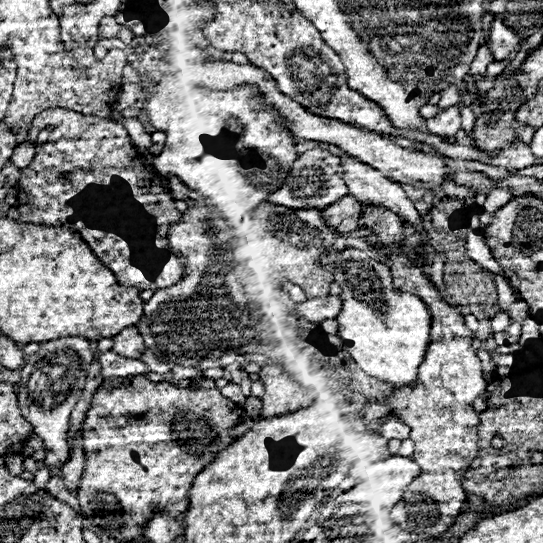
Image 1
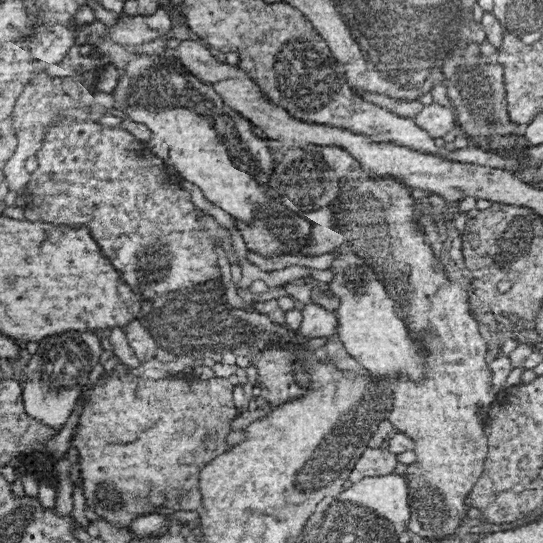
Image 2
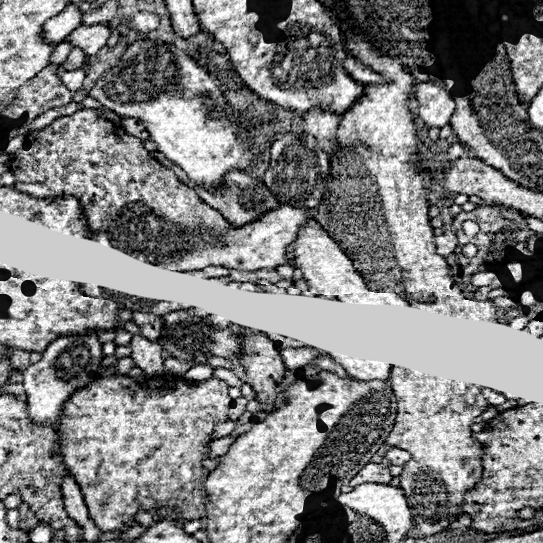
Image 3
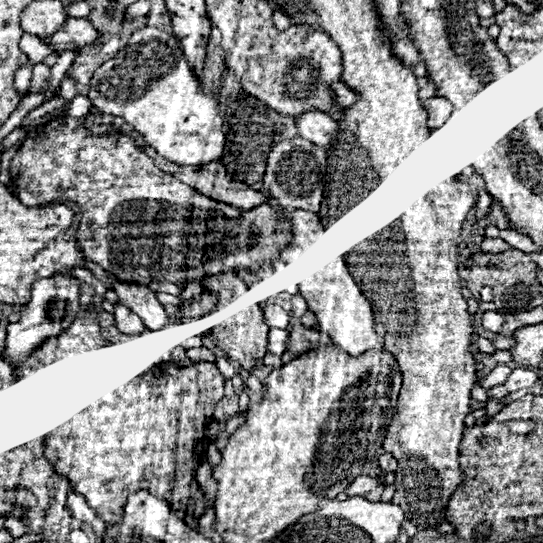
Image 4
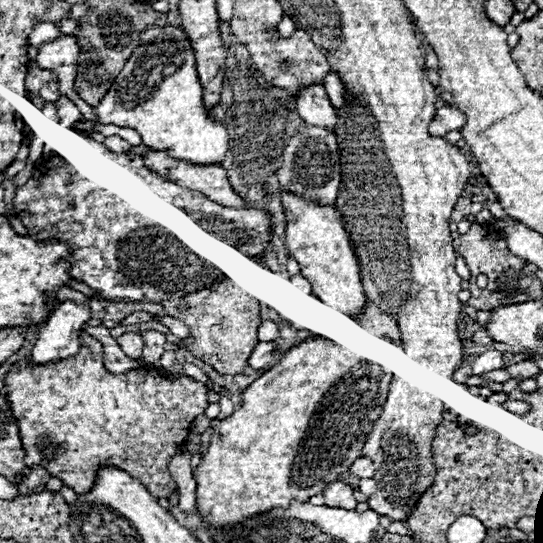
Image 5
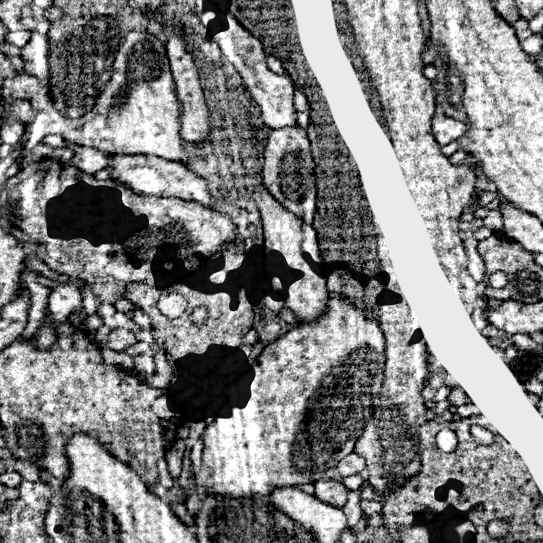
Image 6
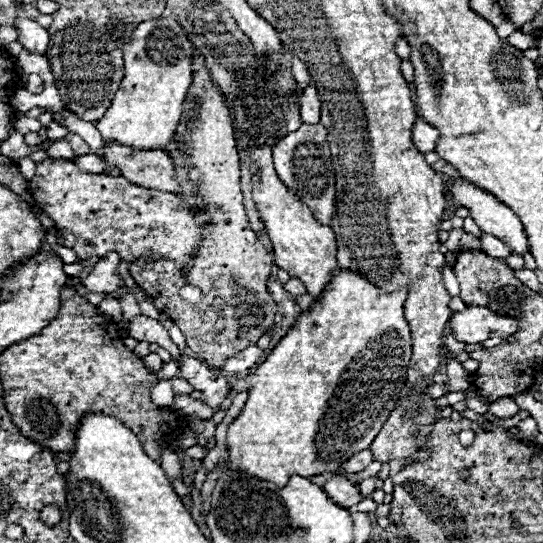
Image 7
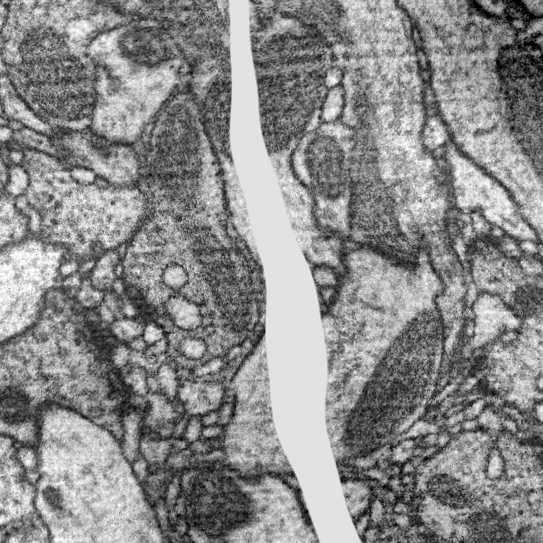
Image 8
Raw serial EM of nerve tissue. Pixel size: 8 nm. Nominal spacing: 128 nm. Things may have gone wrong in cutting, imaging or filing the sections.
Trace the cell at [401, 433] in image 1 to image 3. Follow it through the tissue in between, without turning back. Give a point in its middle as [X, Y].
[397, 456]

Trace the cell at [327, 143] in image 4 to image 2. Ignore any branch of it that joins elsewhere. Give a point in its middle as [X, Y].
[341, 163]

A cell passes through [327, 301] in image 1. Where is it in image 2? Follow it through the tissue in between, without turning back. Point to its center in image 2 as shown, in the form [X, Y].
[317, 322]

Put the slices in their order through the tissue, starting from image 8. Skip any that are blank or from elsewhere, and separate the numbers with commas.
8, 7, 6, 5, 4, 3, 2, 1

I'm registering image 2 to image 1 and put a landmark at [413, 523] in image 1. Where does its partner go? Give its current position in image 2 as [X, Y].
[425, 533]

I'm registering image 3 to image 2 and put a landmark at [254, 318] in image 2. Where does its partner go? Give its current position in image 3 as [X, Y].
[254, 334]

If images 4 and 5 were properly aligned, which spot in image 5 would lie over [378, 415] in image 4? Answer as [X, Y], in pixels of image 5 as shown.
[362, 414]

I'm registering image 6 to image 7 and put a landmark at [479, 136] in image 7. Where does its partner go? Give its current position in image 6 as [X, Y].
[493, 130]

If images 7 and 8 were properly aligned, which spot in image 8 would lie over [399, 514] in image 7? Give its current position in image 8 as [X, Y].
[424, 509]

